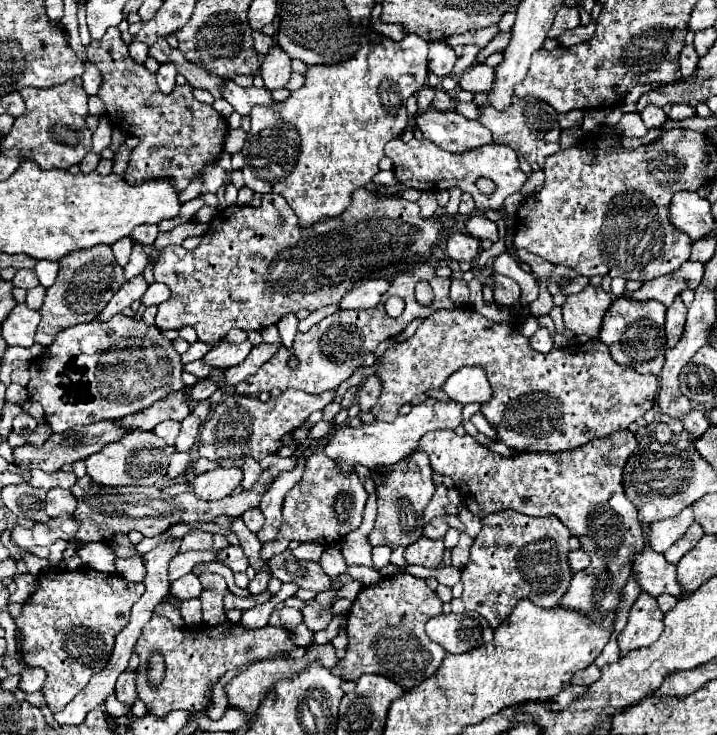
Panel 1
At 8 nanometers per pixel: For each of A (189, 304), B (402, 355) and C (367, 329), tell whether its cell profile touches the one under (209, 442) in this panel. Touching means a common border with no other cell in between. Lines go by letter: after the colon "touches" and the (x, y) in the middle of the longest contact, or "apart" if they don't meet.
A: apart
B: touches (380, 365)
C: touches (323, 392)

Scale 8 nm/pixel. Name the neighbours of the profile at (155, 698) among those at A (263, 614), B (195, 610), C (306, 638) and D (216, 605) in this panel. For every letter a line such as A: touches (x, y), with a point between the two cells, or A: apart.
A: touches (252, 628)
B: touches (193, 624)
C: touches (293, 641)
D: touches (214, 624)

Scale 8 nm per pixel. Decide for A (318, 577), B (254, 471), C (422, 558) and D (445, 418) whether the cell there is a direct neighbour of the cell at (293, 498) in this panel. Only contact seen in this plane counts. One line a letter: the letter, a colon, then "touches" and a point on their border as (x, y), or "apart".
A: touches (277, 554)
B: apart
C: apart
D: touches (335, 464)

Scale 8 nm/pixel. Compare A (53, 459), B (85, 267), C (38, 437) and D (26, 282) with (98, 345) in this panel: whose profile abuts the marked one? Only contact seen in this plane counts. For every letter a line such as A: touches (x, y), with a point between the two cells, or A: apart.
A: touches (89, 423)
B: touches (67, 328)
C: touches (48, 426)
D: apart

